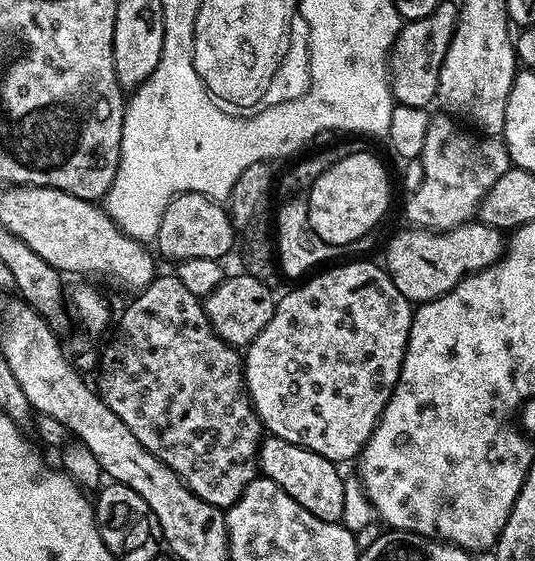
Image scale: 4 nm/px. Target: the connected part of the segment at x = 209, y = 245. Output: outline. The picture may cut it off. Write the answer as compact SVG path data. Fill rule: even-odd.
M177 193L160 219L157 252L171 257L174 263L184 259L222 259L234 245L234 234L236 228L225 204L202 193Z

